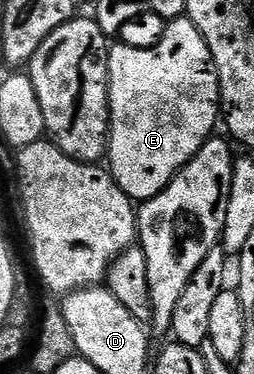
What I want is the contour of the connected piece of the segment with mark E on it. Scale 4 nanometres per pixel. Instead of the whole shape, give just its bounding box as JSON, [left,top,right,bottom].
[107,17,221,201]

